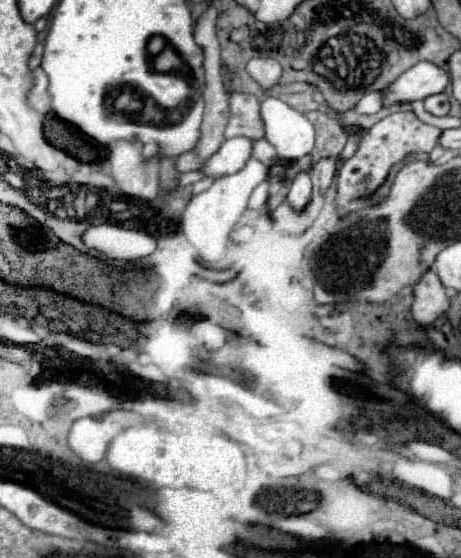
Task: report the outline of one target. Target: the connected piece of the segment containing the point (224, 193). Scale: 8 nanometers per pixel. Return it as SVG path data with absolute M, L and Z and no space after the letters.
M250 159L242 171L214 179L214 183L208 191L190 199L188 207L182 213L182 221L180 221L182 233L198 249L198 253L204 261L220 261L224 257L228 233L232 231L232 227L240 219L240 215L244 213L254 187L266 179L268 179L268 167L264 163L260 163L258 159Z

